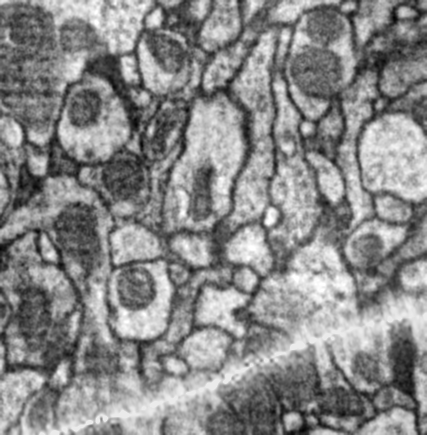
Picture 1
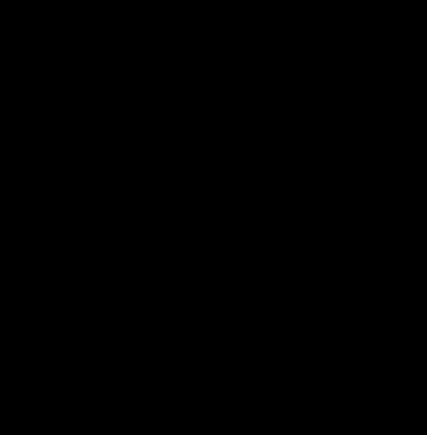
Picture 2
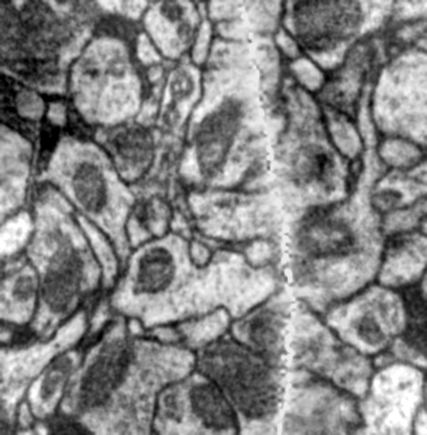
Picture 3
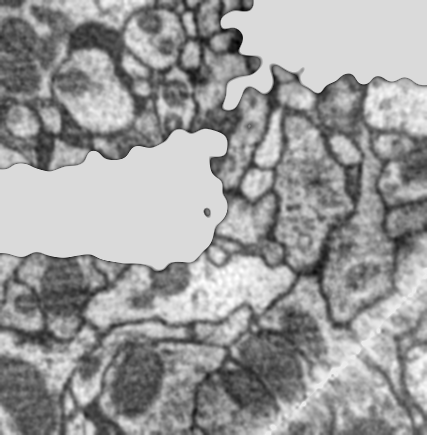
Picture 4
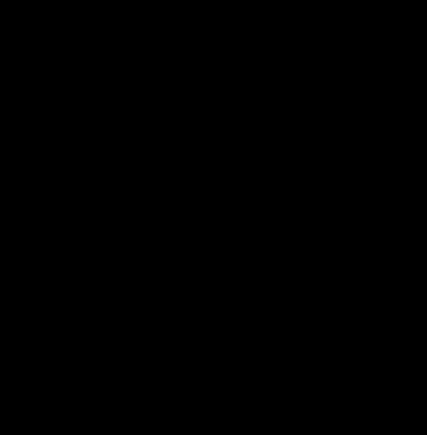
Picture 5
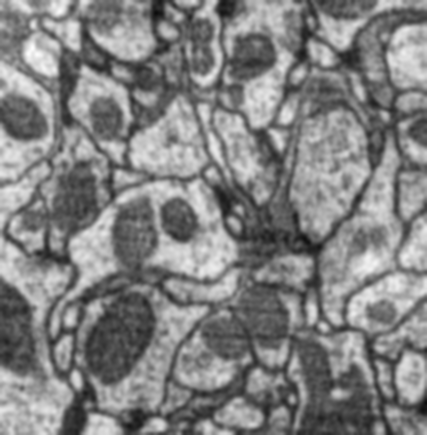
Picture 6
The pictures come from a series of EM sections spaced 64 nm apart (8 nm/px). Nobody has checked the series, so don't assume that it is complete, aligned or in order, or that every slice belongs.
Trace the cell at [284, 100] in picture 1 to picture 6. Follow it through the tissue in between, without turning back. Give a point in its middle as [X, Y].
[332, 164]

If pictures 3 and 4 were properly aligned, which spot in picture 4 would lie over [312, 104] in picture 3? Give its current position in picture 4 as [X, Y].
[305, 121]

